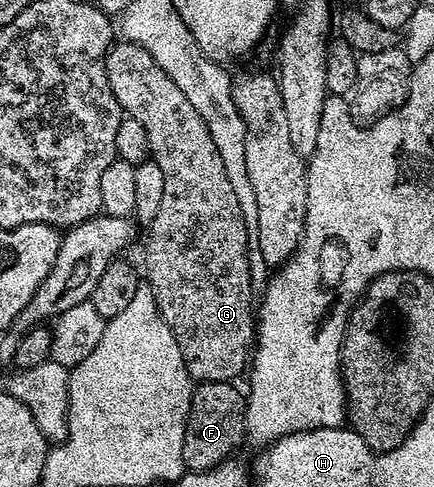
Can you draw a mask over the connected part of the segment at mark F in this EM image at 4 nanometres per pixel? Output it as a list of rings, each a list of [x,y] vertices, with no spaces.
[[[200,383],[193,390],[186,433],[182,441],[182,457],[188,471],[205,471],[231,460],[236,446],[245,442],[244,404],[246,395],[232,383]]]

